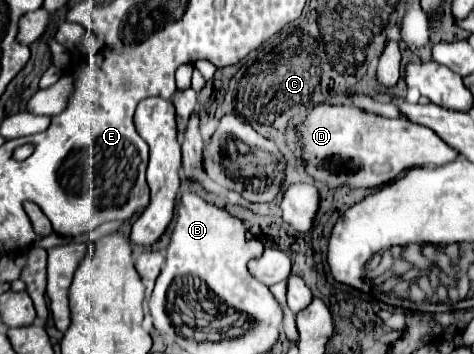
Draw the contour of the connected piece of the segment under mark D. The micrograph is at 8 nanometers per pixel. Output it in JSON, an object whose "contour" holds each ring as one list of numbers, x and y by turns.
{"contour":[[342,104,314,106,306,120,296,126,300,158,308,174,328,188,376,188,392,182,398,174,412,166,448,164,458,152,448,148,430,128,412,124,402,118,382,118,362,108]]}

